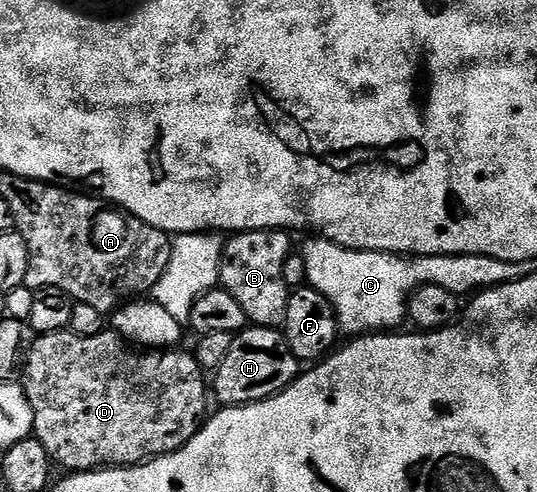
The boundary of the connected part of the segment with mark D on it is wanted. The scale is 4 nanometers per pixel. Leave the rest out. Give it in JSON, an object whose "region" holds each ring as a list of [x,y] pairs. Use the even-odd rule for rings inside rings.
{"region":[[[68,329],[56,331],[50,335],[37,335],[33,344],[29,347],[29,355],[25,358],[23,368],[23,386],[27,393],[27,401],[31,401],[33,410],[33,435],[47,449],[49,458],[58,468],[66,467],[69,473],[83,471],[100,471],[110,467],[140,467],[151,459],[158,459],[164,455],[175,453],[195,433],[201,430],[207,416],[210,414],[209,399],[211,403],[211,387],[205,384],[207,372],[199,365],[196,354],[192,350],[182,349],[138,349],[134,344],[125,340],[112,329],[106,329],[95,333],[95,337],[79,337],[75,332]]]}

